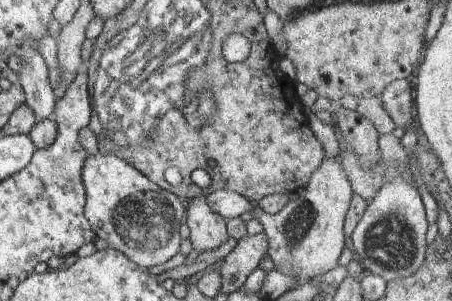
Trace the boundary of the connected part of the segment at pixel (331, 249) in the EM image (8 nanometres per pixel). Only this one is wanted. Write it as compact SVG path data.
M324 158L312 173L307 186L297 190L297 200L291 201L278 214L271 215L260 208L251 208L263 226L275 271L295 278L299 285L321 279L339 265L345 250L344 224L353 198L351 182L339 158Z

